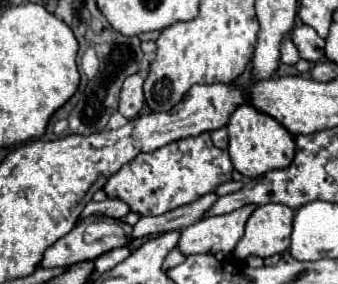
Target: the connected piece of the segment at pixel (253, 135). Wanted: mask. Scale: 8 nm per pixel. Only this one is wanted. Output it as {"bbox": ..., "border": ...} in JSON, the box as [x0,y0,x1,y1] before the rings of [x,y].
{"bbox":[228,104,294,178],"border":[[[240,104],[228,120],[228,138],[230,138],[230,158],[234,168],[246,178],[262,176],[264,172],[286,168],[294,158],[294,138],[292,134],[272,116],[256,110],[252,104]]]}

